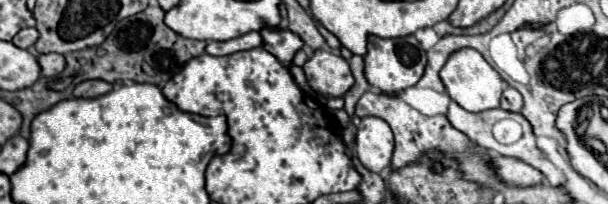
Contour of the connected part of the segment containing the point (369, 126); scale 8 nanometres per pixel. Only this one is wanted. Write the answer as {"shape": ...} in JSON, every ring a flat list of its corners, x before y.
{"shape":[[374,116,360,120,356,130,356,156,372,172,382,172,390,166,394,138,390,126]]}

